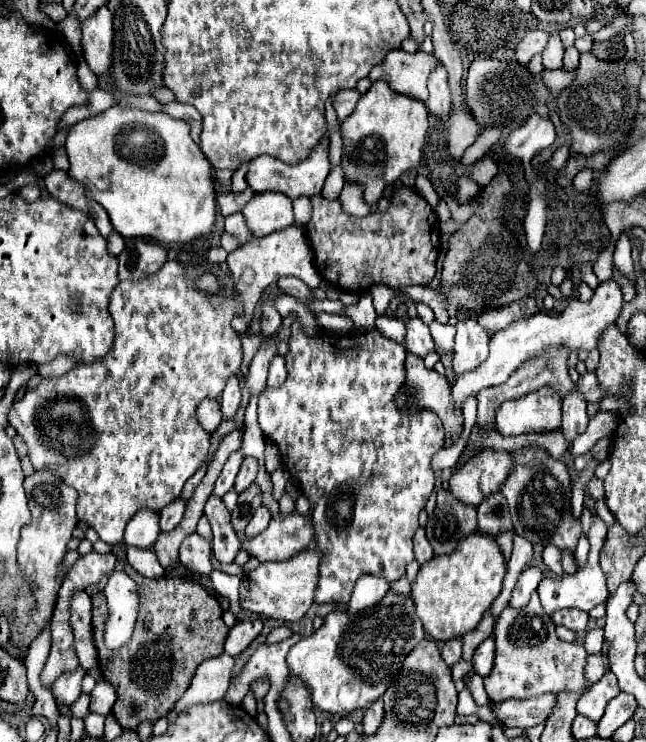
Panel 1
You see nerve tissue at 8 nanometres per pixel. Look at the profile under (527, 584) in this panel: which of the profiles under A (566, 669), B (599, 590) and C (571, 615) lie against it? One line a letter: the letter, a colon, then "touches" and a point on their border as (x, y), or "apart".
A: touches (525, 605)
B: touches (538, 584)
C: apart

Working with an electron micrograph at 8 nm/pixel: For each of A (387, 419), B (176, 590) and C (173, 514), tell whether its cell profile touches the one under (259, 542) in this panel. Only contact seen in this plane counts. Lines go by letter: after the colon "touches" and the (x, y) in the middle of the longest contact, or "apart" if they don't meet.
A: touches (312, 529)
B: apart
C: apart

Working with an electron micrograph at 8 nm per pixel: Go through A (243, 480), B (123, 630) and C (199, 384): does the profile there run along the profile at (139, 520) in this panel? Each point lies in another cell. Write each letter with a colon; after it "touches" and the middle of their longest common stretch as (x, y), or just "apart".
A: apart
B: apart
C: touches (133, 515)

